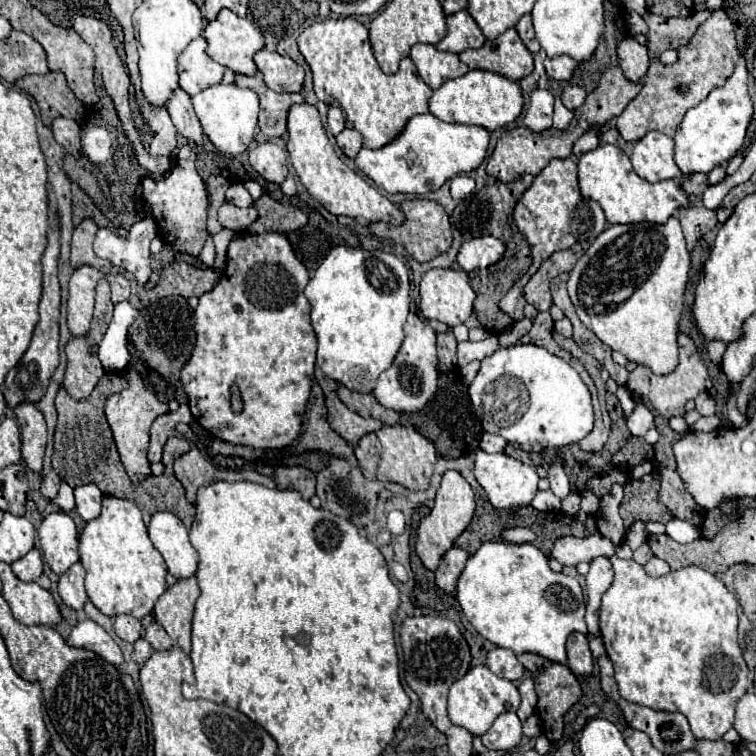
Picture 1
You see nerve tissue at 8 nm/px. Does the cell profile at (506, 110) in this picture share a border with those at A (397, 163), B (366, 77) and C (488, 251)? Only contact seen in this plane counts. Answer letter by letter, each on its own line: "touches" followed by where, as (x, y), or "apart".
A: touches (458, 122)
B: touches (428, 101)
C: apart

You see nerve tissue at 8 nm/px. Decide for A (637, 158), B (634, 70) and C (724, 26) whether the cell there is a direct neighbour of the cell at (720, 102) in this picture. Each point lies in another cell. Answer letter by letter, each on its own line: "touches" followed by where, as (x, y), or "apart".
A: touches (674, 158)
B: apart
C: touches (707, 95)

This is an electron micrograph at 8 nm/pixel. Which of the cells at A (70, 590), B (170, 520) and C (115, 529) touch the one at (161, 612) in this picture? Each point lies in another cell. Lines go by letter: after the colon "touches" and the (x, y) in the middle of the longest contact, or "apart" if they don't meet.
A: apart
B: touches (185, 577)
C: touches (157, 599)

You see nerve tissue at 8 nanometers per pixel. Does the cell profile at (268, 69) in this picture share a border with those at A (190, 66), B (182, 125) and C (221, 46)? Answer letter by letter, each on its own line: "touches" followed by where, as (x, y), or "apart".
A: apart
B: apart
C: touches (254, 60)

